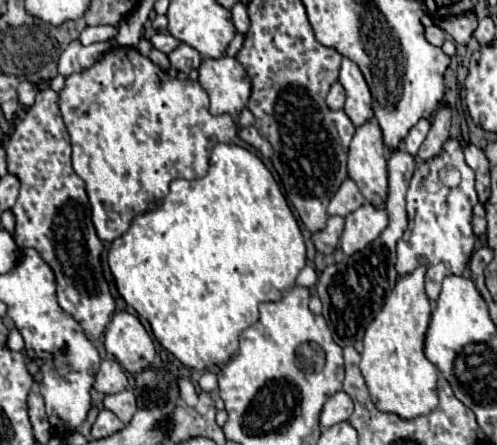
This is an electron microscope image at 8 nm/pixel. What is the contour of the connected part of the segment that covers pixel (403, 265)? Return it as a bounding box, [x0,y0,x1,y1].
[397,138,477,302]

